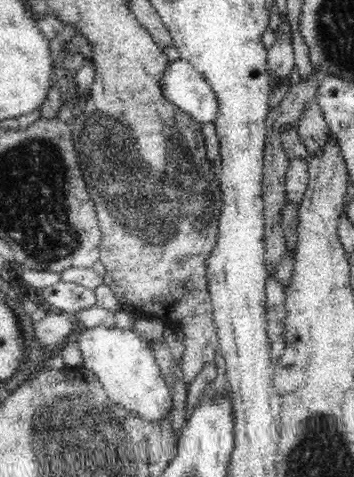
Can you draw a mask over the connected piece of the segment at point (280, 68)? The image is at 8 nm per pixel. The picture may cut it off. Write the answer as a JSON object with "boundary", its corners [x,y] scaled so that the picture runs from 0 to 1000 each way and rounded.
{"boundary":[[[814,38],[791,44],[791,73],[774,92],[757,103],[757,149],[768,161],[780,161],[791,174],[811,174],[805,166],[831,138],[828,92],[822,84],[822,59]]]}

